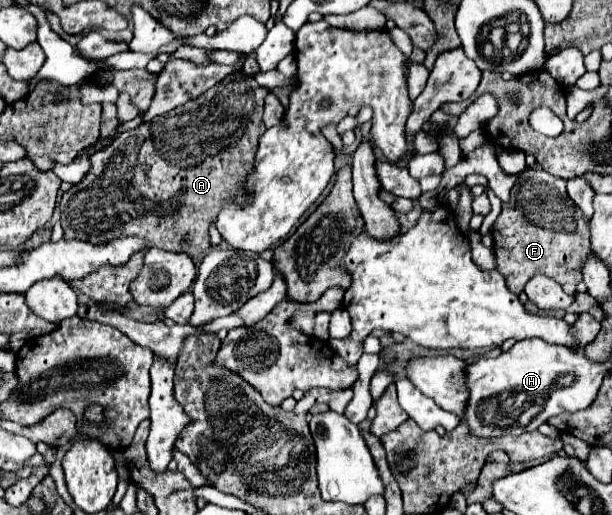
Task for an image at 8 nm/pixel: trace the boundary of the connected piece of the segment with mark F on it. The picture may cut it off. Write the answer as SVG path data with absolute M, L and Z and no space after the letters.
M525 170L515 182L509 202L503 204L491 236L497 270L505 276L507 288L513 294L521 294L527 280L535 274L545 274L557 280L563 292L575 294L581 280L579 260L589 250L589 224L567 196L563 178L551 176L545 170Z

